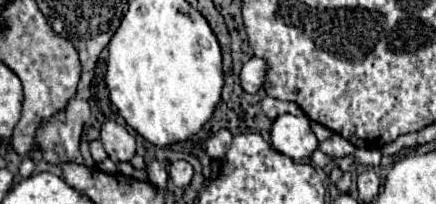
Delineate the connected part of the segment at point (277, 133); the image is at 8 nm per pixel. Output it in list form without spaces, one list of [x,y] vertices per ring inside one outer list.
[[[283,114],[273,122],[271,146],[277,152],[299,162],[309,158],[311,152],[317,148],[317,144],[319,140],[315,138],[307,116]]]

